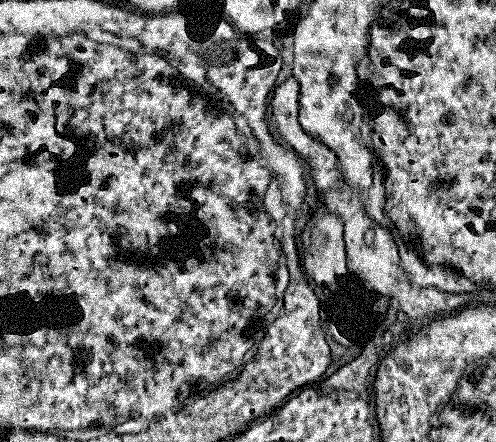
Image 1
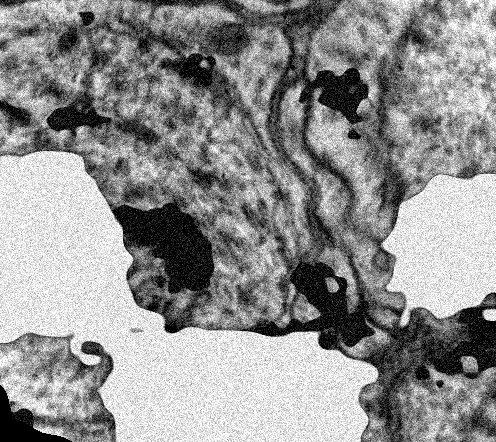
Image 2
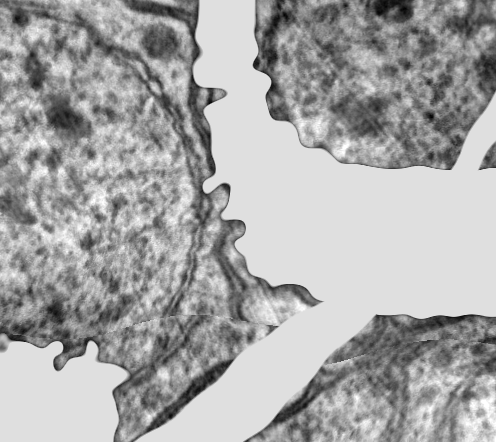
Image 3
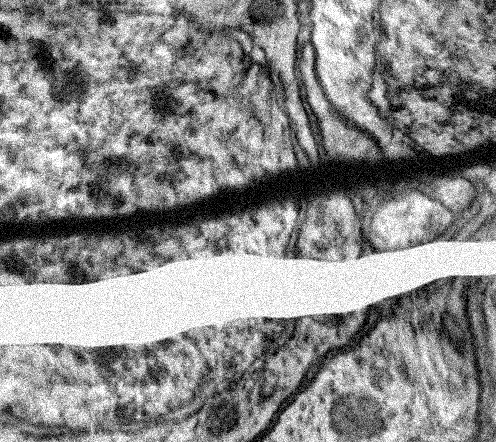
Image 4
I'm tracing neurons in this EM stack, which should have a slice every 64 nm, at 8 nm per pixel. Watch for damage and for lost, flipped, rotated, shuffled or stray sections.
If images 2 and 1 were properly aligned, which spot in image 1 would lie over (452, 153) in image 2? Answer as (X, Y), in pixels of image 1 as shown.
(423, 143)

